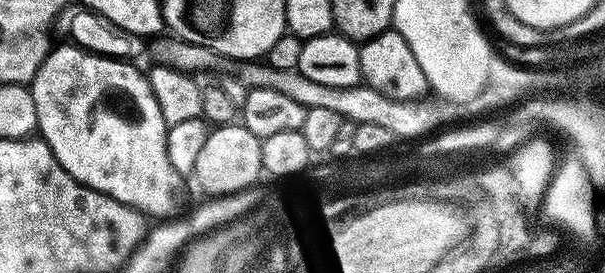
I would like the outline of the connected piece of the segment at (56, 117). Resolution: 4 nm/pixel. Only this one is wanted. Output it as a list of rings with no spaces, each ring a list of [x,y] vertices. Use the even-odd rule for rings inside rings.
[[[70,46],[71,48],[54,47],[49,53],[31,81],[31,91],[33,101],[35,102],[35,114],[37,115],[37,126],[39,129],[40,139],[49,145],[49,149],[55,154],[55,158],[63,166],[63,170],[67,170],[67,174],[71,174],[71,178],[75,178],[80,184],[87,185],[88,188],[94,188],[97,192],[102,192],[104,196],[115,198],[119,202],[123,202],[127,206],[137,209],[138,212],[146,217],[159,216],[157,218],[169,218],[174,215],[173,212],[181,204],[181,195],[185,192],[186,181],[171,166],[171,160],[167,158],[167,138],[165,137],[167,125],[163,118],[163,110],[159,110],[159,102],[155,102],[155,94],[149,85],[148,75],[144,71],[140,72],[137,68],[132,68],[132,63],[126,62],[124,59],[113,59],[107,56],[99,56],[93,52],[86,51],[78,46]]]

